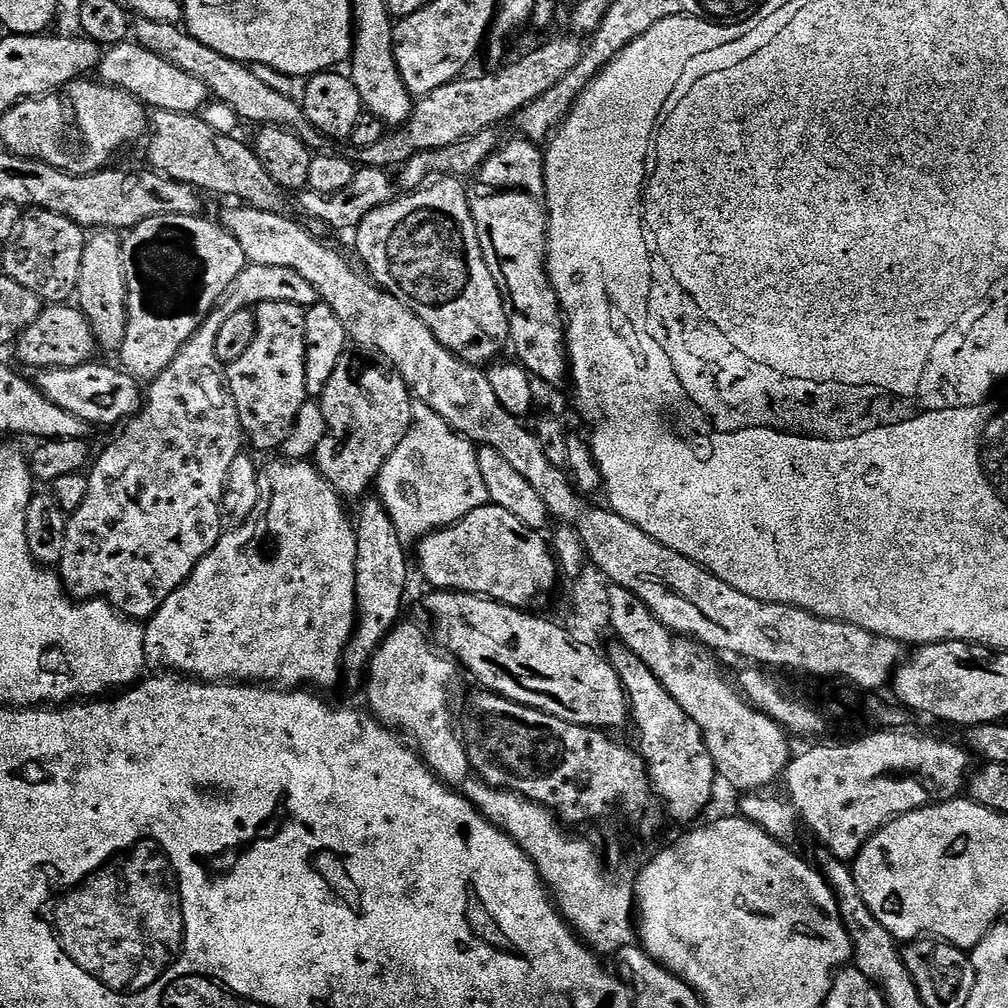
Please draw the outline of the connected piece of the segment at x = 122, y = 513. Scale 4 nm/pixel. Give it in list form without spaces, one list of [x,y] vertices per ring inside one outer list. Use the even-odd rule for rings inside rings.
[[[248,264],[206,322],[202,322],[186,346],[178,350],[174,362],[170,362],[170,366],[147,385],[142,411],[123,425],[124,433],[101,456],[99,453],[95,457],[87,473],[89,489],[85,500],[68,516],[66,550],[62,550],[58,575],[64,591],[73,600],[83,602],[103,598],[129,620],[147,622],[162,602],[166,602],[166,598],[190,578],[194,566],[214,550],[222,535],[220,524],[226,478],[234,458],[241,455],[243,448],[240,447],[246,444],[234,398],[228,392],[225,365],[218,362],[214,350],[218,329],[230,314],[238,314],[238,310],[262,302],[294,302],[294,306],[307,310],[317,300],[314,286],[310,286],[302,274],[282,266]]]

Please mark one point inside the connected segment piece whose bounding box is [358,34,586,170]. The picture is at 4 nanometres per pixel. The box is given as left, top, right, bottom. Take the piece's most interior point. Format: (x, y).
(472, 104)

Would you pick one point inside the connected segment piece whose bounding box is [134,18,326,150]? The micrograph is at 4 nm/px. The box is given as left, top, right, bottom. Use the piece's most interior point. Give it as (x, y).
(237, 85)

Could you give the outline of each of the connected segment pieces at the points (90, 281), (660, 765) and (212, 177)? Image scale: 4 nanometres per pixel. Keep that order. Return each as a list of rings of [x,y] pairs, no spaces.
[[[96,230],[85,239],[82,250],[82,266],[78,270],[78,286],[74,293],[75,303],[90,322],[94,338],[101,349],[119,353],[126,338],[126,270],[122,262],[124,245],[116,230]]]
[[[619,642],[613,645],[606,656],[612,661],[624,693],[628,695],[630,720],[633,725],[636,723],[636,732],[640,735],[638,751],[648,766],[652,791],[666,816],[680,824],[688,824],[684,826],[695,825],[701,819],[699,816],[707,810],[712,791],[718,785],[716,763],[714,758],[710,758],[702,730],[698,722],[694,722],[694,718],[690,718],[690,714],[686,714],[674,698],[670,698],[666,686],[654,678],[650,666],[646,666],[634,650]]]
[[[157,111],[150,120],[150,135],[147,137],[148,144],[148,160],[155,171],[177,180],[183,184],[191,184],[193,188],[201,193],[217,192],[220,196],[233,196],[233,201],[243,202],[245,205],[257,208],[263,212],[279,212],[285,211],[288,200],[285,189],[281,188],[278,182],[274,182],[274,178],[270,178],[270,174],[266,174],[266,166],[262,166],[262,162],[258,162],[255,147],[243,144],[240,140],[235,140],[235,135],[227,132],[219,132],[214,130],[214,126],[210,126],[199,115],[189,114],[187,112],[162,112]]]

